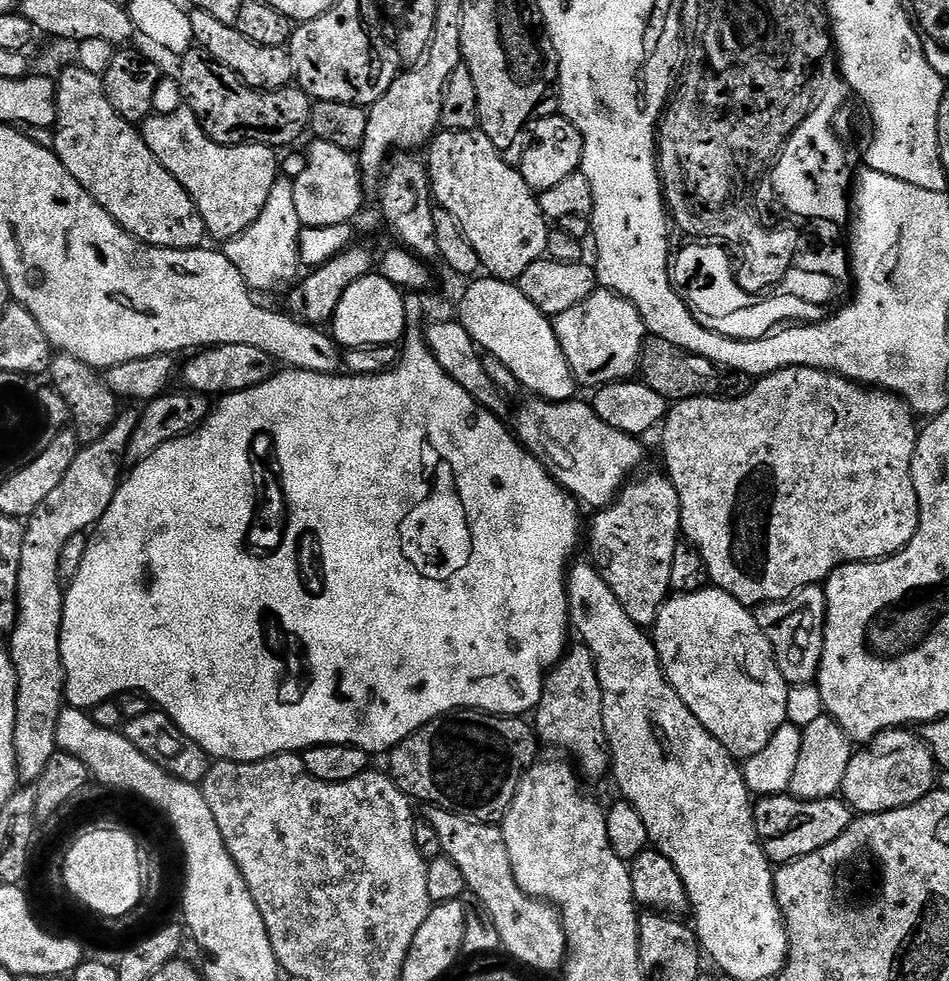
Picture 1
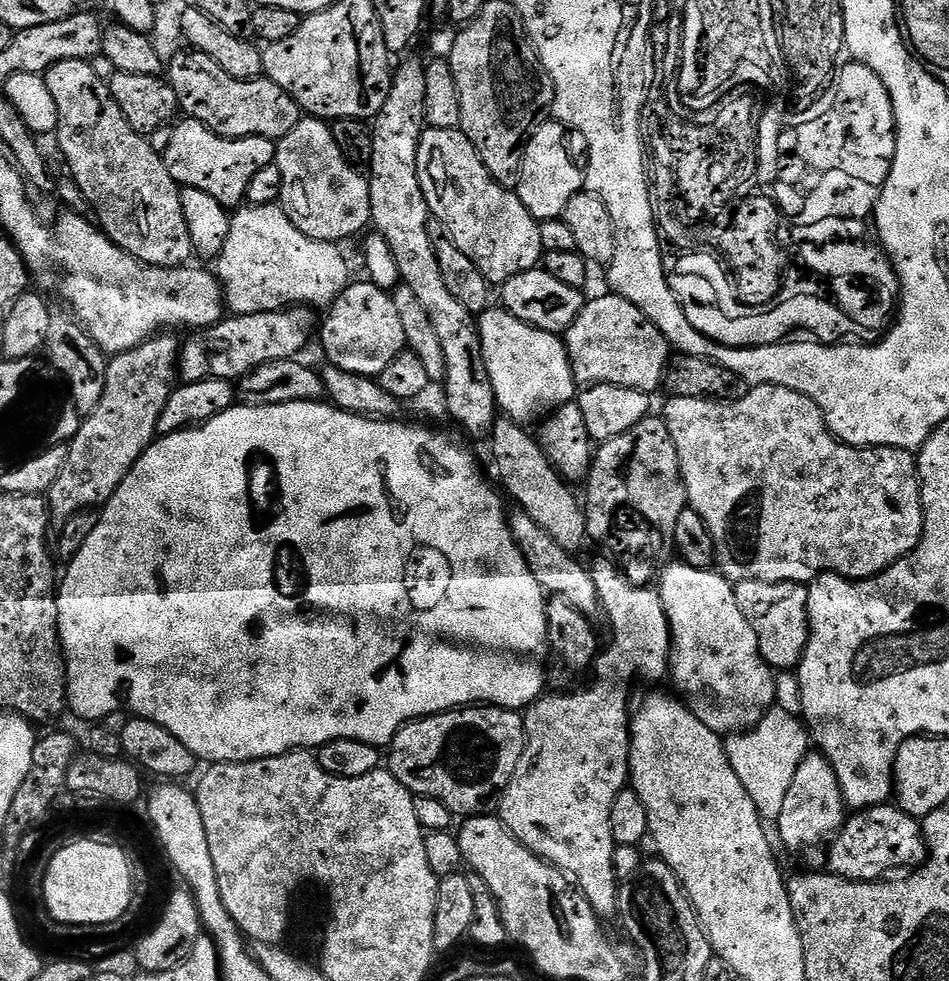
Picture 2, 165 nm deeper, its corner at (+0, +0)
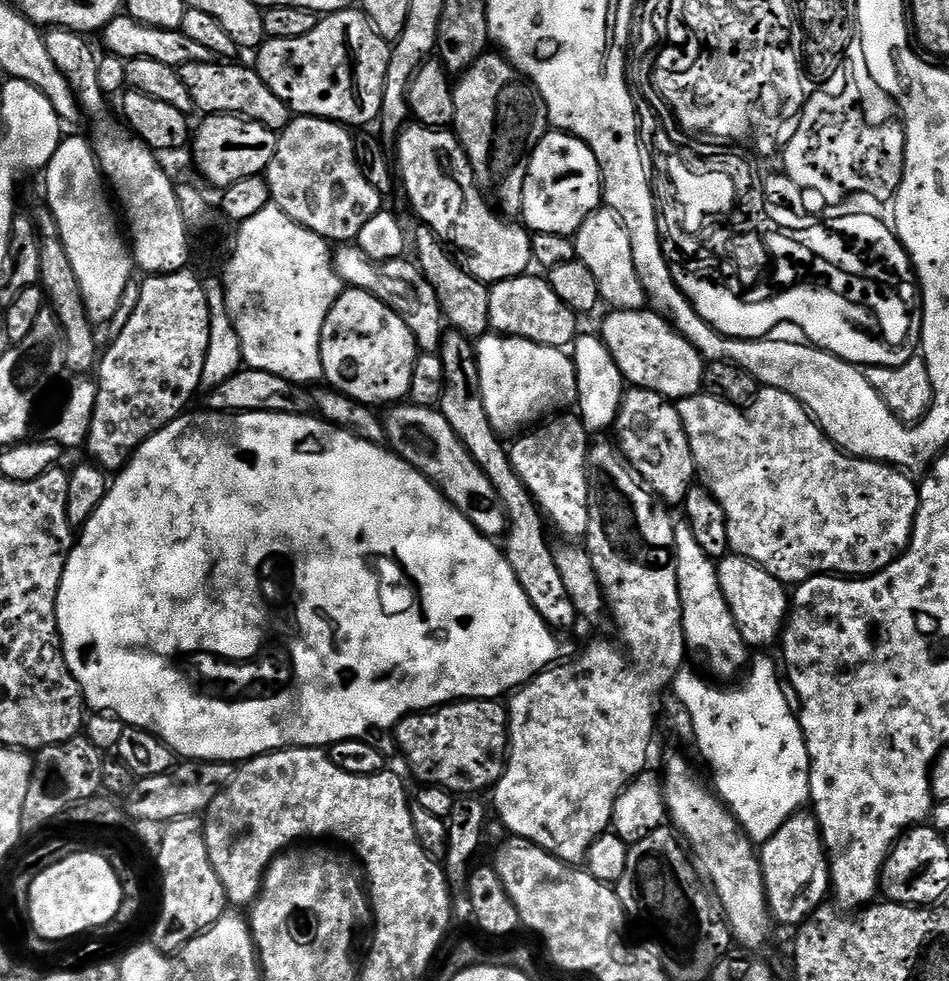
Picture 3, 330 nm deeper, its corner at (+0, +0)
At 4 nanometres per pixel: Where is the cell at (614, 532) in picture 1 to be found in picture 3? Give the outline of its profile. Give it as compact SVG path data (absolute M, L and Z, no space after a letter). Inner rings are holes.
M629 387L620 403L614 432L620 435L618 447L632 463L645 484L665 505L683 505L688 491L697 479L696 463L682 426L676 404L654 390Z

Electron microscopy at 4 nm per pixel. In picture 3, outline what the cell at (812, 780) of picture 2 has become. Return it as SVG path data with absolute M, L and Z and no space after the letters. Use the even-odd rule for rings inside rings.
M801 810L793 814L778 834L759 845L758 855L768 910L777 925L799 926L827 901L824 899L829 899L828 851L824 849L820 824L811 811Z

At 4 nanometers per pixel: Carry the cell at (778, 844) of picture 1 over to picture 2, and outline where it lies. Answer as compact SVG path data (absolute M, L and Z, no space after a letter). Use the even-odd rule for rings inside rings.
M895 803L879 804L849 815L843 828L836 833L827 845L827 871L845 880L866 880L875 882L885 879L895 868L911 869L920 866L928 859L928 847L924 841L921 821L906 814Z

